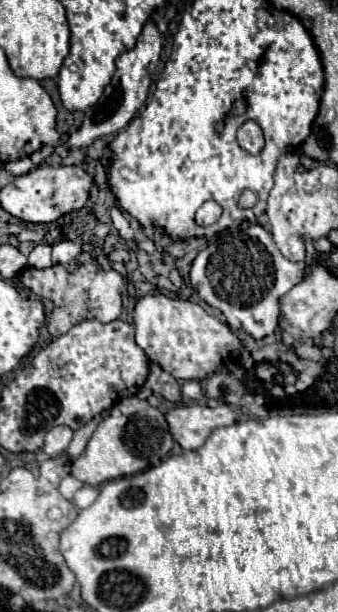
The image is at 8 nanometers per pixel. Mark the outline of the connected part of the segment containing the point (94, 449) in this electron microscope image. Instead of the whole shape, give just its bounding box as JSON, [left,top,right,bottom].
[72,396,174,486]

